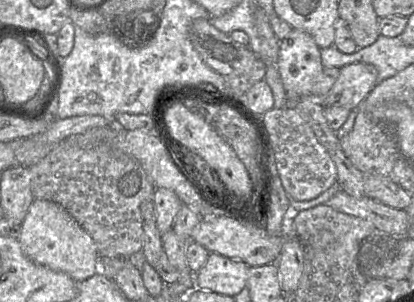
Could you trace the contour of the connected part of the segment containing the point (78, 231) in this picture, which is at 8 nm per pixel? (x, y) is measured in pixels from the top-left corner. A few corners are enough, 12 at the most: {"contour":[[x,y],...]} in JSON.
{"contour":[[34,199],[18,238],[33,262],[82,282],[100,271],[91,236]]}

